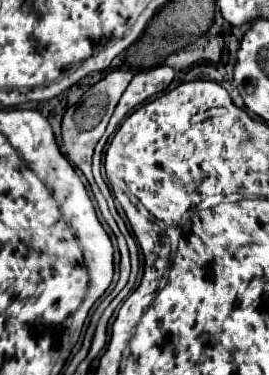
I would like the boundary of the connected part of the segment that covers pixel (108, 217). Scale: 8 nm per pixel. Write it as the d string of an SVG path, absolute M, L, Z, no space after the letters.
M114 70L114 72L108 72L100 82L96 82L94 86L90 86L90 88L82 94L82 100L80 100L74 108L68 108L66 114L64 114L64 118L62 118L62 148L64 148L64 152L68 154L68 160L70 160L74 166L78 166L78 168L84 172L84 176L88 178L101 214L111 227L116 238L118 238L118 249L120 254L122 254L122 260L120 260L120 277L114 288L114 292L120 292L129 280L131 270L130 254L128 246L126 246L126 240L124 240L122 232L120 232L117 223L114 221L107 202L101 194L94 180L94 176L92 176L92 154L94 154L94 148L96 148L98 140L102 138L102 134L104 134L106 126L108 126L110 116L114 114L114 108L116 108L120 96L124 94L124 90L128 88L128 84L130 84L132 78L134 78L134 72L130 72L130 70Z

